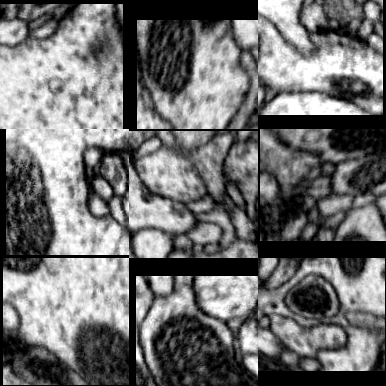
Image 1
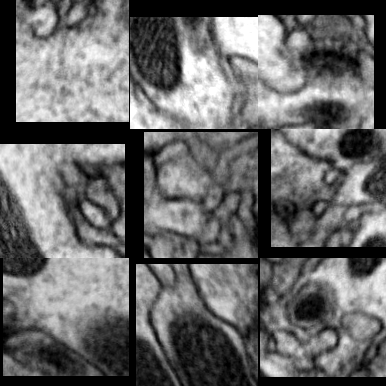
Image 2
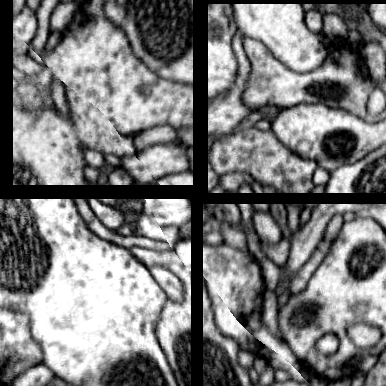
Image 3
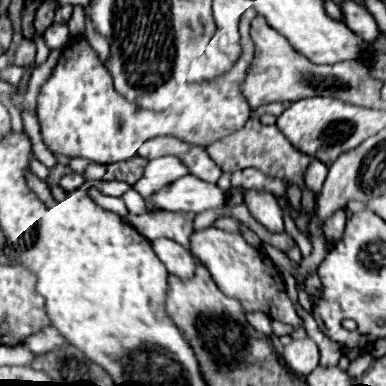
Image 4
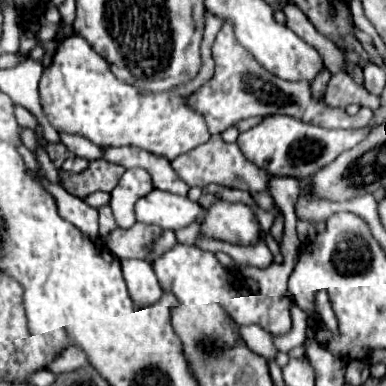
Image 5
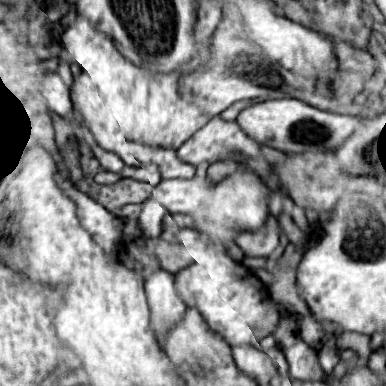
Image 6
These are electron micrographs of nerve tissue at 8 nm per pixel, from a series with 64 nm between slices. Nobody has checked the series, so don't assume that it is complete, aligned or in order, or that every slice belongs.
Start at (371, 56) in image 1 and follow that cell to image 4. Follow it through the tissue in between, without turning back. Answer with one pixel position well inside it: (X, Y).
(281, 75)

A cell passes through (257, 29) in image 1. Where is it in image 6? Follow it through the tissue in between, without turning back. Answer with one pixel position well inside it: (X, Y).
(303, 51)

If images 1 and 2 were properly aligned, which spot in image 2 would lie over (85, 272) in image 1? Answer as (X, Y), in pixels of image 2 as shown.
(88, 271)

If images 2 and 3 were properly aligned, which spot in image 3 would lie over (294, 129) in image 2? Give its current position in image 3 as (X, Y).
(286, 129)

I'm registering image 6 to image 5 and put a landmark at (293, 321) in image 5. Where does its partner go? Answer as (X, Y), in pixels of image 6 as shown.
(266, 313)

